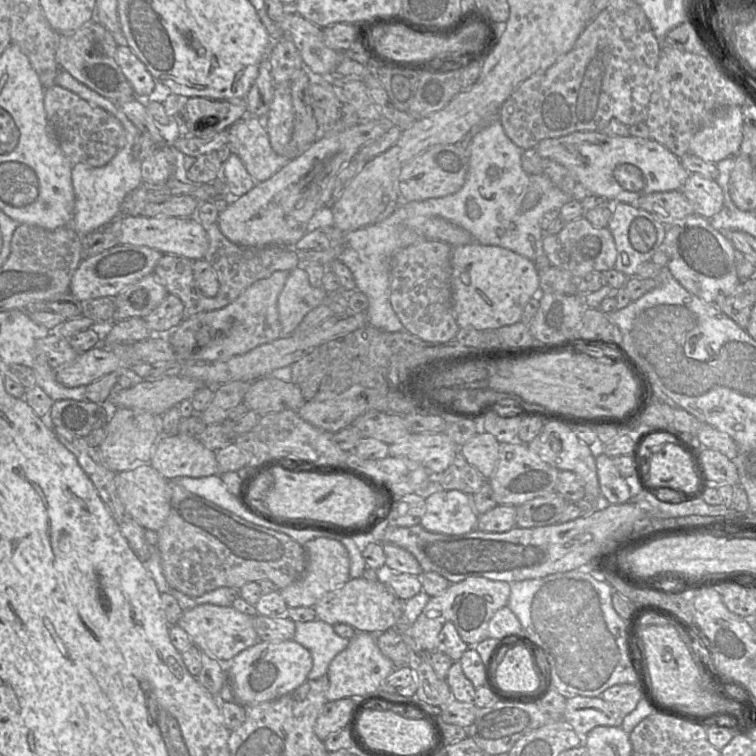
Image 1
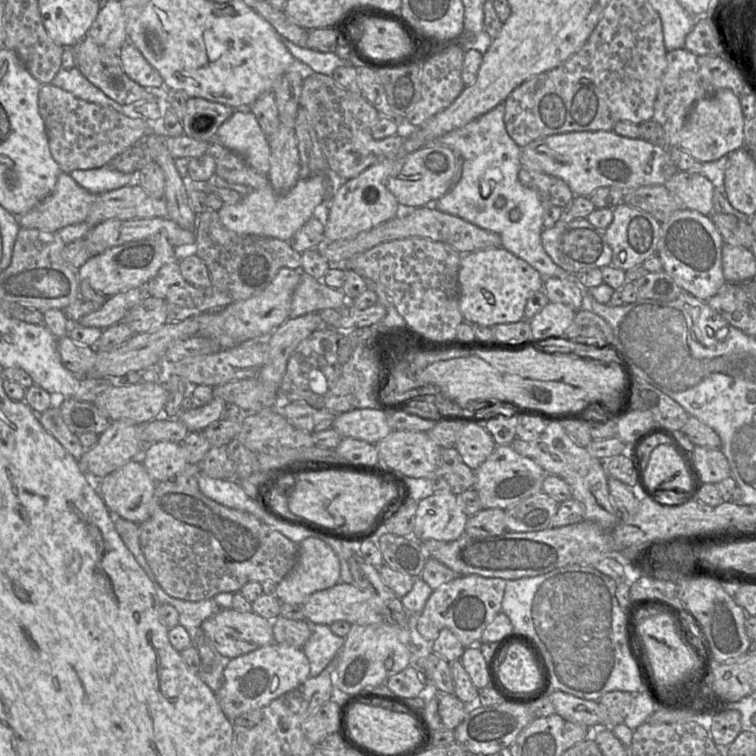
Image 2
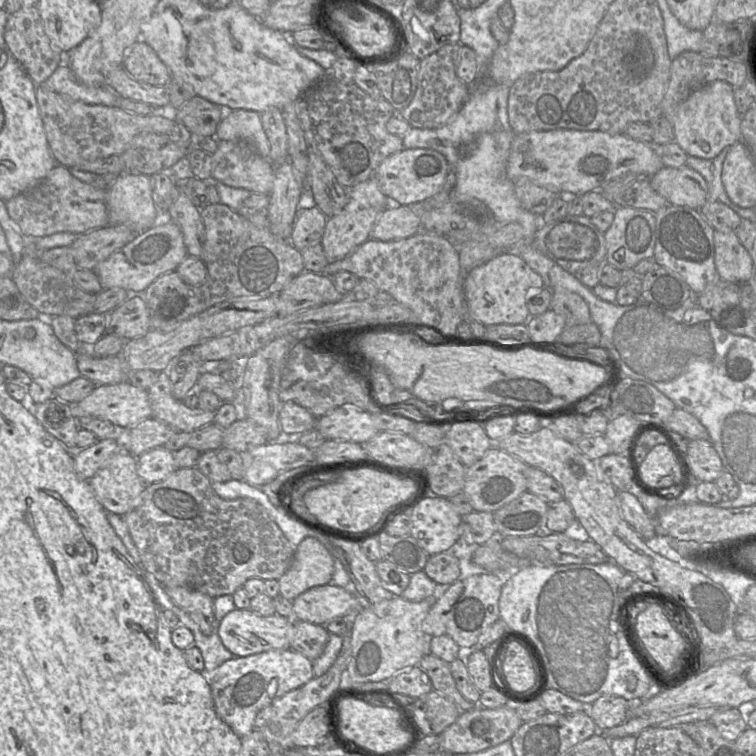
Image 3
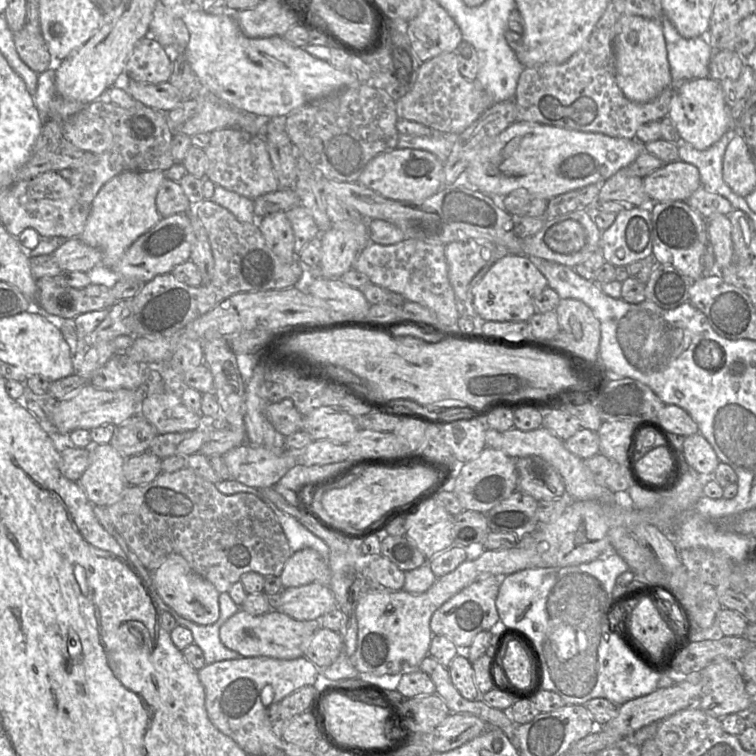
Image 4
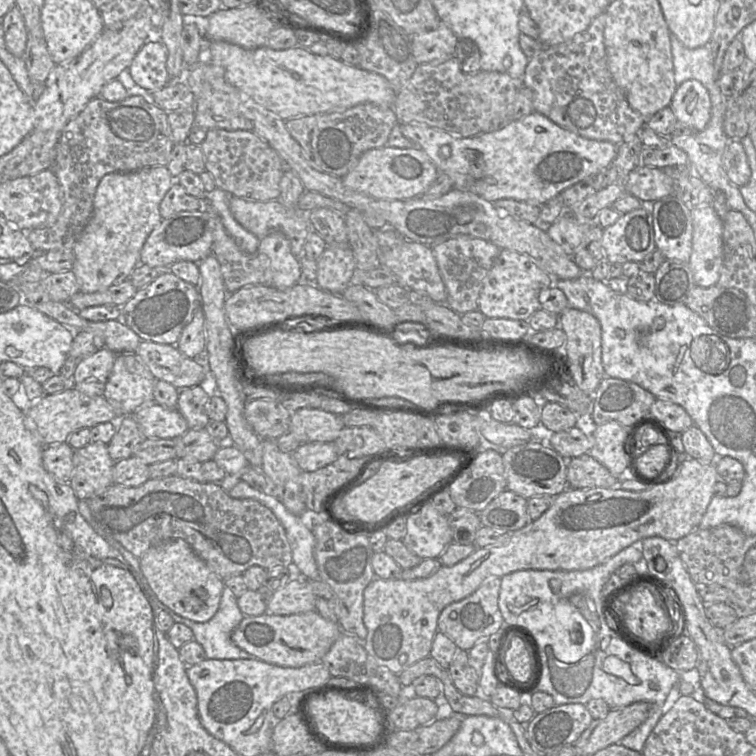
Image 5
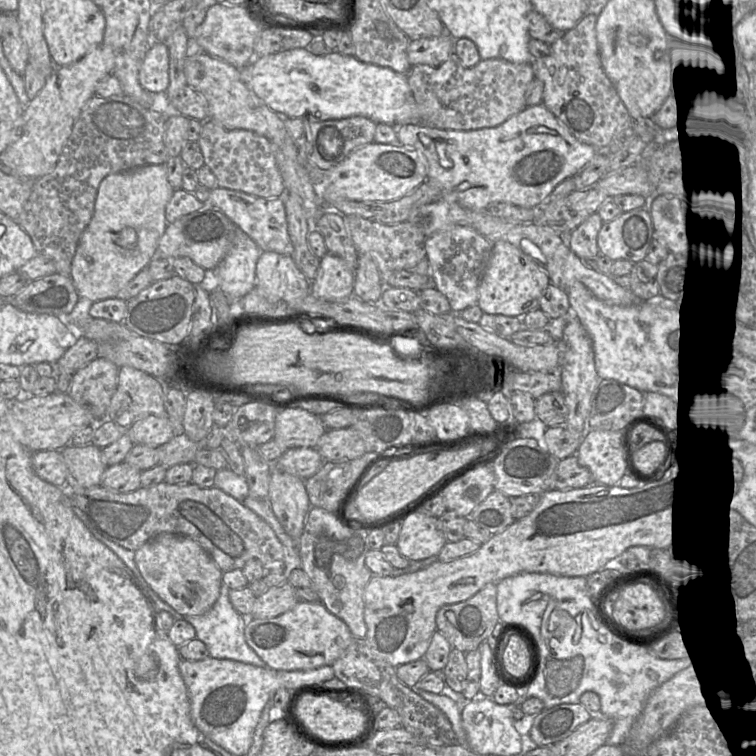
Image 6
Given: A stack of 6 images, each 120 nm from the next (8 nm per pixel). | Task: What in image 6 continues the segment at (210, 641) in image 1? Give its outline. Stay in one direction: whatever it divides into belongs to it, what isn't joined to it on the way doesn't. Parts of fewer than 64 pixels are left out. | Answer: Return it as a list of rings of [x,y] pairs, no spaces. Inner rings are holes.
[[[299,601],[291,610],[273,618],[246,619],[244,636],[250,648],[274,670],[304,671],[332,665],[353,637],[348,626],[319,602]]]

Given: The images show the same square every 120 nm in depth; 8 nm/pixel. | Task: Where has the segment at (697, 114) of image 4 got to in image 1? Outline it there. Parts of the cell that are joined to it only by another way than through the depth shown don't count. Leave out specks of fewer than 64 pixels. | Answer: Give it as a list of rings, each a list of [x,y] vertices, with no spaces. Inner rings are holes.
[[[728,106],[712,113],[710,121],[702,126],[692,137],[689,145],[689,153],[693,154],[705,162],[713,164],[735,157],[740,152],[743,139],[743,114],[739,106]]]

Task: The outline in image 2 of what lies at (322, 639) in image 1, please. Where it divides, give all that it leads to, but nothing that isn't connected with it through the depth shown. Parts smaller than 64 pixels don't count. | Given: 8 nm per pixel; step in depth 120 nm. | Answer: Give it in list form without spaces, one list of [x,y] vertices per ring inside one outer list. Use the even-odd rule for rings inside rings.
[[[311,624],[311,635],[303,645],[303,651],[310,662],[310,677],[319,675],[338,655],[345,637],[334,634],[329,625]]]

